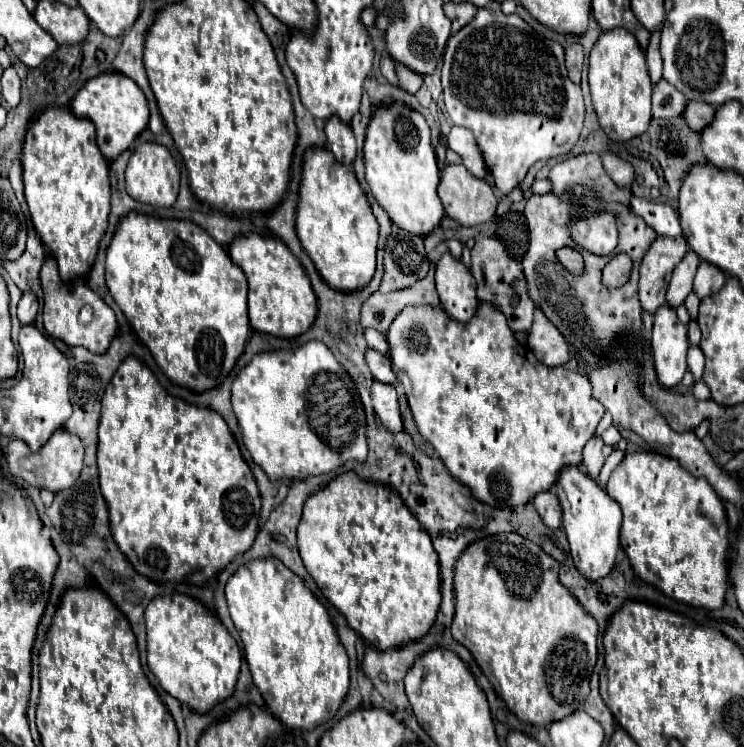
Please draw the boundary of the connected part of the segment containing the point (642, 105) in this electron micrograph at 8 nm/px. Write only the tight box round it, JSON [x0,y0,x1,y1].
[589,28,653,142]

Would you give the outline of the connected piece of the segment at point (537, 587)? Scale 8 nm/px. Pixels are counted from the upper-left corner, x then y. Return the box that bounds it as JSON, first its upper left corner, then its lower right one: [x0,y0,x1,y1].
[451,532,597,726]

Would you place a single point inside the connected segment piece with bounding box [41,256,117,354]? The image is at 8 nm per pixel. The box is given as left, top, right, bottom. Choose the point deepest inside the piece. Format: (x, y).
(63, 302)

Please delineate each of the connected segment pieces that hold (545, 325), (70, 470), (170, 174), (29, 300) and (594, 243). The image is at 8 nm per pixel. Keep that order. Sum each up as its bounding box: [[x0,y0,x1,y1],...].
[[527,308,571,366],[7,428,83,492],[125,142,179,208],[17,292,37,324],[571,212,617,254]]

